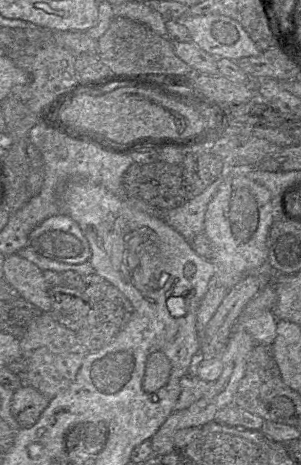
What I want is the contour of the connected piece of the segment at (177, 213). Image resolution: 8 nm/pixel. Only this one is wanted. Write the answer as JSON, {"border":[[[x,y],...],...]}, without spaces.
{"border":[[[220,176],[202,193],[180,207],[169,210],[160,209],[163,211],[163,221],[191,243],[197,234],[203,232],[207,206],[226,179],[226,176]]]}

